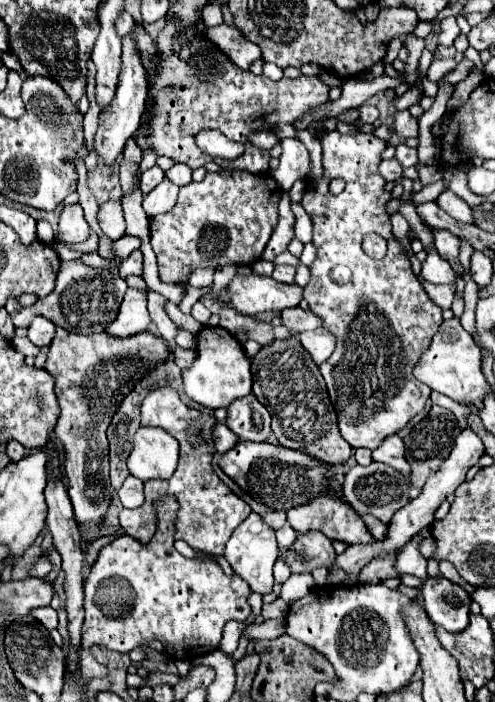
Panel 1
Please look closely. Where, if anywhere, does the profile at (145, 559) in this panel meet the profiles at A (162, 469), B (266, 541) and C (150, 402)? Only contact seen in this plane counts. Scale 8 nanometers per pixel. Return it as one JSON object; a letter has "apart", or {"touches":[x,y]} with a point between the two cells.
{"A":"apart","B":{"touches":[244,580]},"C":{"touches":[157,520]}}

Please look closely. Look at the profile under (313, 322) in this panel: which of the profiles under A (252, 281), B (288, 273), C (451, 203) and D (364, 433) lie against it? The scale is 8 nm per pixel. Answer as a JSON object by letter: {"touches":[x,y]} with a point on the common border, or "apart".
{"A":{"touches":[288,307]},"B":"apart","C":"apart","D":{"touches":[317,315]}}

